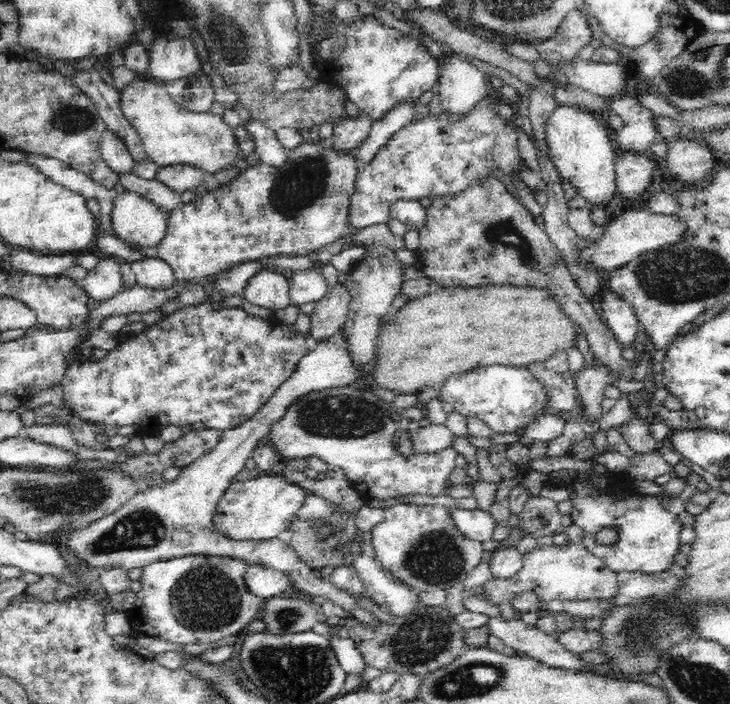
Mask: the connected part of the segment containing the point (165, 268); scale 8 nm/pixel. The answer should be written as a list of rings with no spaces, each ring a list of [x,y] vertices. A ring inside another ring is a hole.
[[[155,255],[148,256],[140,262],[132,262],[130,266],[137,284],[152,290],[170,290],[178,281],[172,265]]]

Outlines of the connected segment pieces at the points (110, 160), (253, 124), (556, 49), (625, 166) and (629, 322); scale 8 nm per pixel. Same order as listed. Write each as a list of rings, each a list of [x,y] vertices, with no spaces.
[[[108,128],[101,134],[100,148],[102,158],[116,173],[130,171],[135,163],[124,140]]]
[[[251,119],[244,125],[254,135],[256,152],[261,162],[273,169],[283,169],[288,162],[288,151],[278,141],[276,133],[261,124],[259,120]]]
[[[570,11],[566,14],[552,38],[535,42],[540,56],[551,66],[573,59],[584,46],[593,39],[589,22],[581,11]]]
[[[610,138],[615,154],[616,185],[622,196],[638,200],[652,184],[652,161],[648,153],[634,150],[616,150],[615,139]]]
[[[604,294],[602,318],[623,348],[633,346],[636,342],[636,333],[641,330],[637,312],[629,302],[620,300],[616,294]]]

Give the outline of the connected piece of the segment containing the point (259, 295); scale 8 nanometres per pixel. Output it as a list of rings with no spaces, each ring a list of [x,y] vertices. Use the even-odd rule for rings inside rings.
[[[271,269],[258,272],[242,293],[248,302],[273,311],[294,305],[290,294],[290,281],[282,273]]]

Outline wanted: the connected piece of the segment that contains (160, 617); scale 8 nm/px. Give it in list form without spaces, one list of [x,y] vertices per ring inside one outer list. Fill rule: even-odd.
[[[207,554],[184,555],[142,567],[141,588],[136,592],[134,606],[127,612],[134,632],[176,644],[216,644],[222,638],[246,631],[249,624],[259,618],[264,603],[246,588],[244,572],[247,568],[239,558]]]

